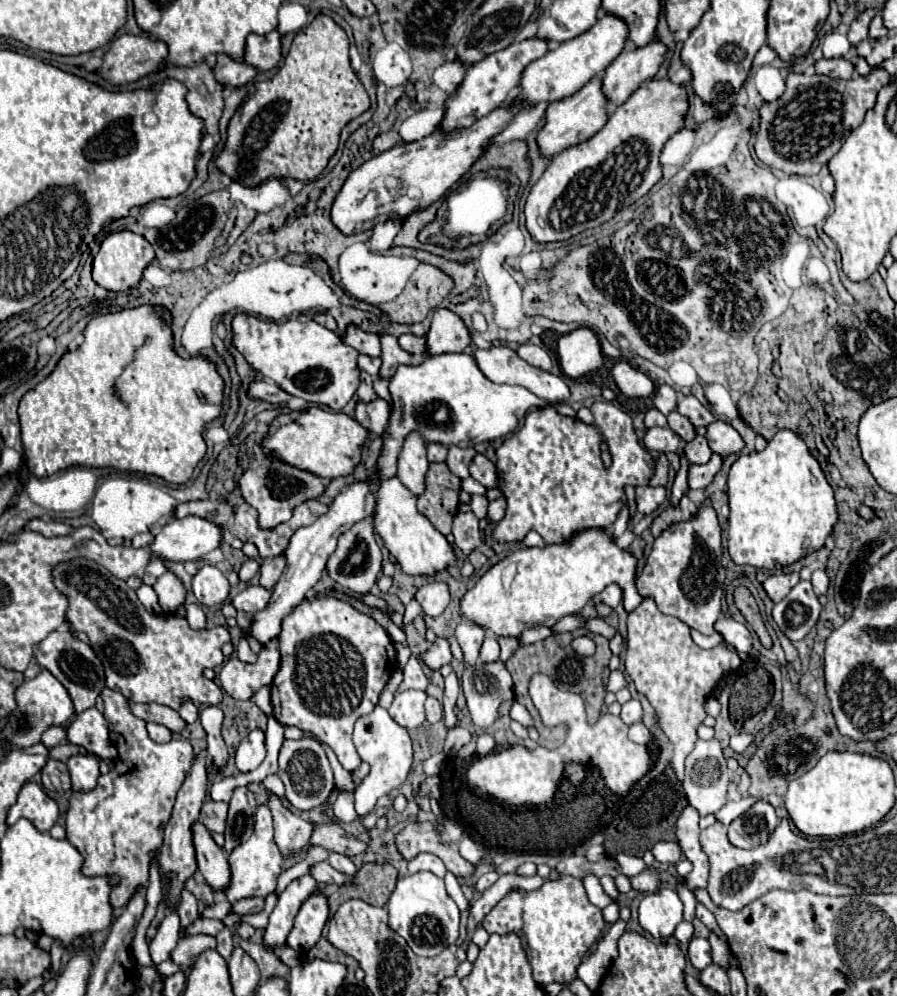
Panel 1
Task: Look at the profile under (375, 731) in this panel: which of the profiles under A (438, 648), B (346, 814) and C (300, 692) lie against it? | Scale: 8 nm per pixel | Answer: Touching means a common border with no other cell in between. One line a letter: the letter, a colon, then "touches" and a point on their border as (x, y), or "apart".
A: apart
B: touches (354, 805)
C: touches (352, 733)

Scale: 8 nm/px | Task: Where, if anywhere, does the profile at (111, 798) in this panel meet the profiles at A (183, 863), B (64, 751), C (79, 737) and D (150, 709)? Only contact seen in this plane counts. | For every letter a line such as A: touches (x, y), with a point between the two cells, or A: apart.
A: touches (173, 804)
B: apart
C: touches (108, 729)
D: touches (135, 714)

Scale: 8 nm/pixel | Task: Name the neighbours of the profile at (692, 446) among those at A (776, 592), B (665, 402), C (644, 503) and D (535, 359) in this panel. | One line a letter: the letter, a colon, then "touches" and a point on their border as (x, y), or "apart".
A: apart
B: apart
C: apart
D: apart

